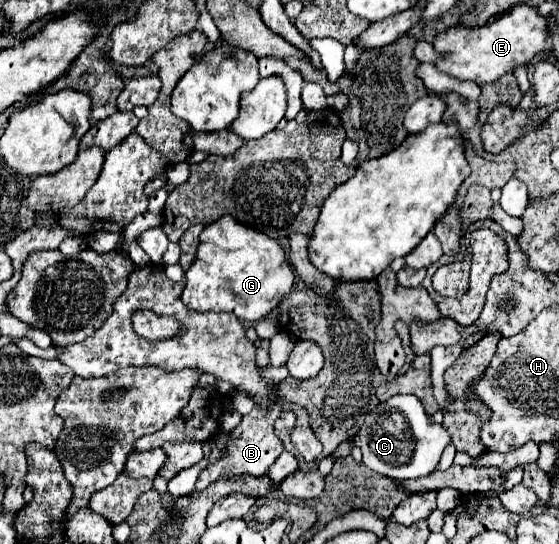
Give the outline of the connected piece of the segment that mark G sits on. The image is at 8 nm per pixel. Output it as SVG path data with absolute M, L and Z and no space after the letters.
M223 215L223 219L217 219L215 223L207 225L199 235L197 257L195 263L185 273L185 291L181 299L183 303L187 303L187 307L195 311L215 311L215 313L229 311L235 313L241 321L255 323L267 317L291 293L293 281L295 281L293 269L287 263L283 247L275 239L231 219L231 215Z

